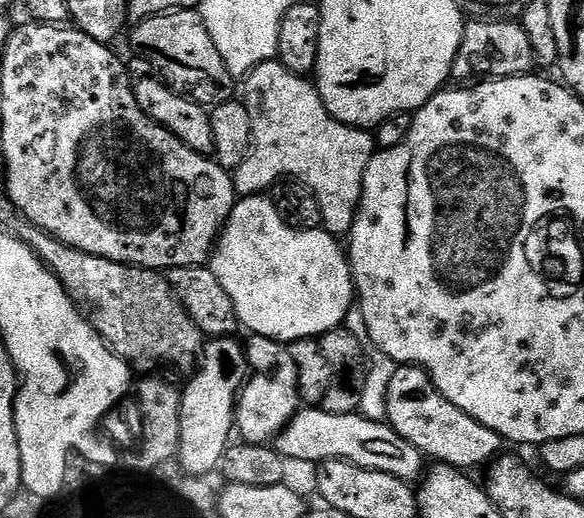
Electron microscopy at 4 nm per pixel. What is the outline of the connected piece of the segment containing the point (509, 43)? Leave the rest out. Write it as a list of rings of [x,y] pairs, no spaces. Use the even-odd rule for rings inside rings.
[[[475,18],[463,29],[463,41],[457,50],[451,75],[459,82],[467,82],[472,78],[522,76],[530,73],[534,64],[533,46],[529,46],[529,34],[525,34],[522,23]]]

